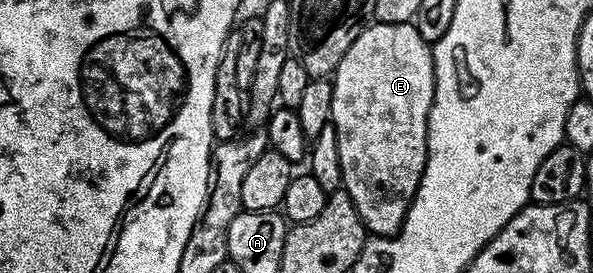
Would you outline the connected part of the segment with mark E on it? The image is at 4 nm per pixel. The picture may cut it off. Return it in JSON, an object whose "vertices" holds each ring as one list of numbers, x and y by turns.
{"vertices":[[415,23,407,24,369,24,368,29,358,38,354,38,354,46,346,50,342,62,338,62,336,71,331,77,332,81,332,118,331,123,338,134,338,162,342,162,343,191,350,194,358,214,362,218,365,229,372,236,394,236,400,231,402,222,406,218,412,199,416,197,416,191,420,185,420,179,424,173,424,167,428,161,428,115,432,109,432,99,436,89,436,71,432,61,432,48,424,41,422,34,418,34]]}

